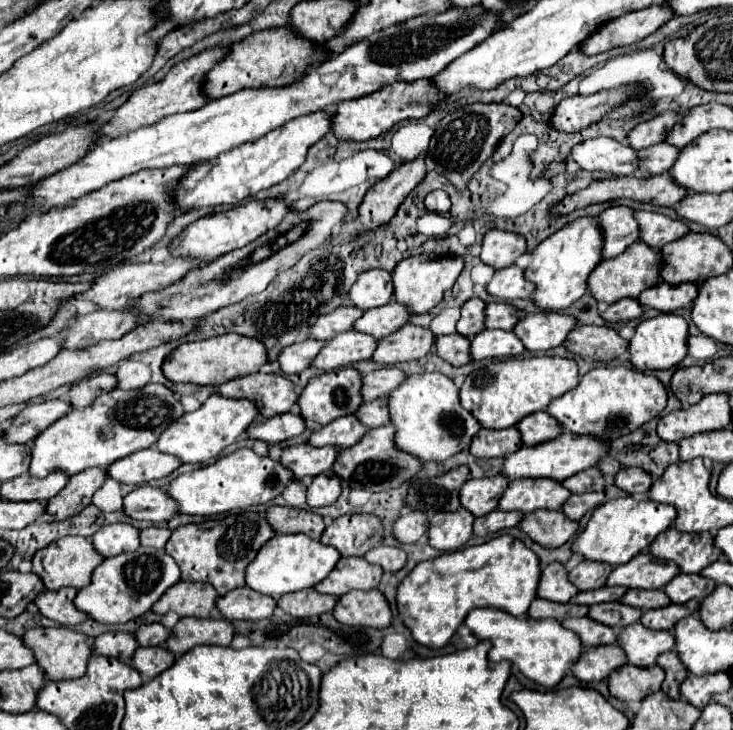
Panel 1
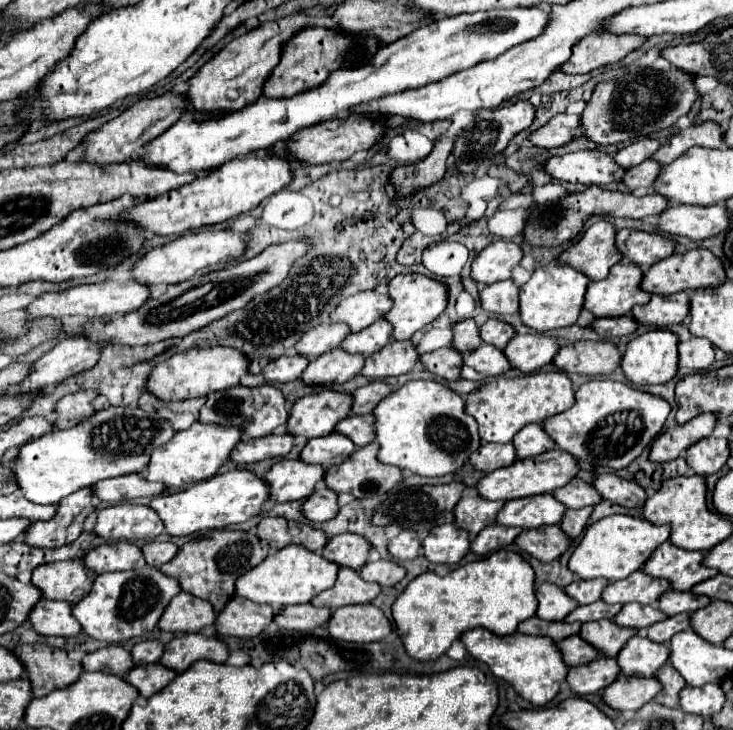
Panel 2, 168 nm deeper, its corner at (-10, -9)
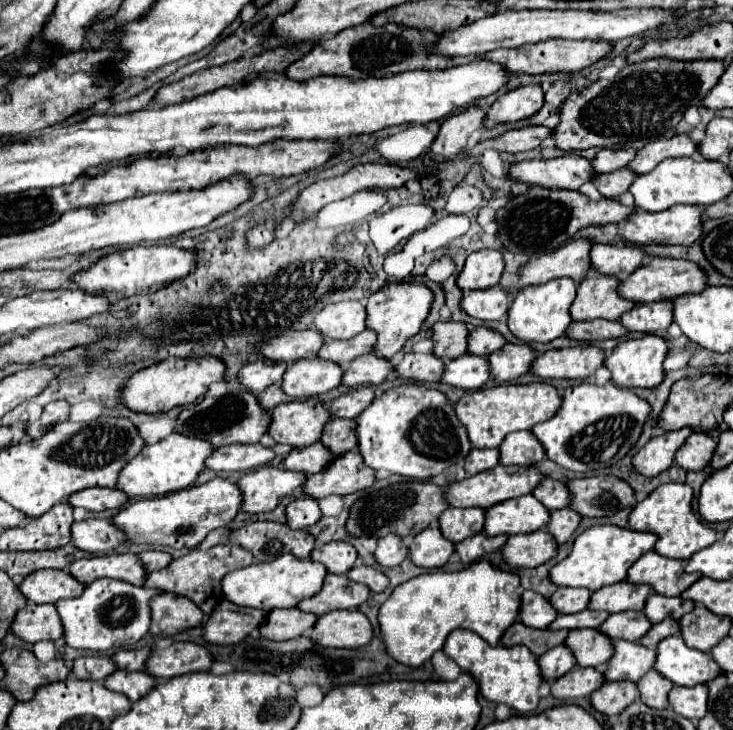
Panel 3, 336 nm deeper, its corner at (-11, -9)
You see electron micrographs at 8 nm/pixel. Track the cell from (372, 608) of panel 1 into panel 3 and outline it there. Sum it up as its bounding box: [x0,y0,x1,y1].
[310,609,374,649]

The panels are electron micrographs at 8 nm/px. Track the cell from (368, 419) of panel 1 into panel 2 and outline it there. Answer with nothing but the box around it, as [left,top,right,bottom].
[335,415,375,447]

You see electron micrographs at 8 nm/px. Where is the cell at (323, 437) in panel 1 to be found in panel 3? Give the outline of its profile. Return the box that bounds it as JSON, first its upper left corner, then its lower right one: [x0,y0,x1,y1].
[284,441,332,475]

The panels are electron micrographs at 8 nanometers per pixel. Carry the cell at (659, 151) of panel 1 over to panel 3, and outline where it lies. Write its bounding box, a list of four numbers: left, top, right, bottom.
[592,167,638,199]

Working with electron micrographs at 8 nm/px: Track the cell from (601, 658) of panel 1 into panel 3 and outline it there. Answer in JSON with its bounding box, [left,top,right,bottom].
[552,667,604,701]

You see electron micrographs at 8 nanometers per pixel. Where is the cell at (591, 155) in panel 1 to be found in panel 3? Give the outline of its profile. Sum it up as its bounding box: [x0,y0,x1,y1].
[510,153,596,189]

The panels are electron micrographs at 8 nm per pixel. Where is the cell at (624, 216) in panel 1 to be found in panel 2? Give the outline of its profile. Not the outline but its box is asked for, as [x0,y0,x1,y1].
[555,221,619,281]

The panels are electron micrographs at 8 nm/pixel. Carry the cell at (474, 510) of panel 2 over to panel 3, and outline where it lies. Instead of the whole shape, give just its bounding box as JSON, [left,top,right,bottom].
[440,507,486,543]

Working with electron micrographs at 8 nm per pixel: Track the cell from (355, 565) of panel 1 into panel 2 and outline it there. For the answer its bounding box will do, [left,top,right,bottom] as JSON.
[311,569,381,611]

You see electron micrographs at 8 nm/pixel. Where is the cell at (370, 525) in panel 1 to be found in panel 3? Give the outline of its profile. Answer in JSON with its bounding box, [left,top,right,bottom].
[312,541,358,573]

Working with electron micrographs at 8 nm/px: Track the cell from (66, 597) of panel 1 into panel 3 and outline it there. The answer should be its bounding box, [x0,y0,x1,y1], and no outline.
[12,601,64,643]

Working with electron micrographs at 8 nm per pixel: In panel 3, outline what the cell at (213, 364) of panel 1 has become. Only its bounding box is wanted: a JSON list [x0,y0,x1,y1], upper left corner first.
[122,357,224,413]

